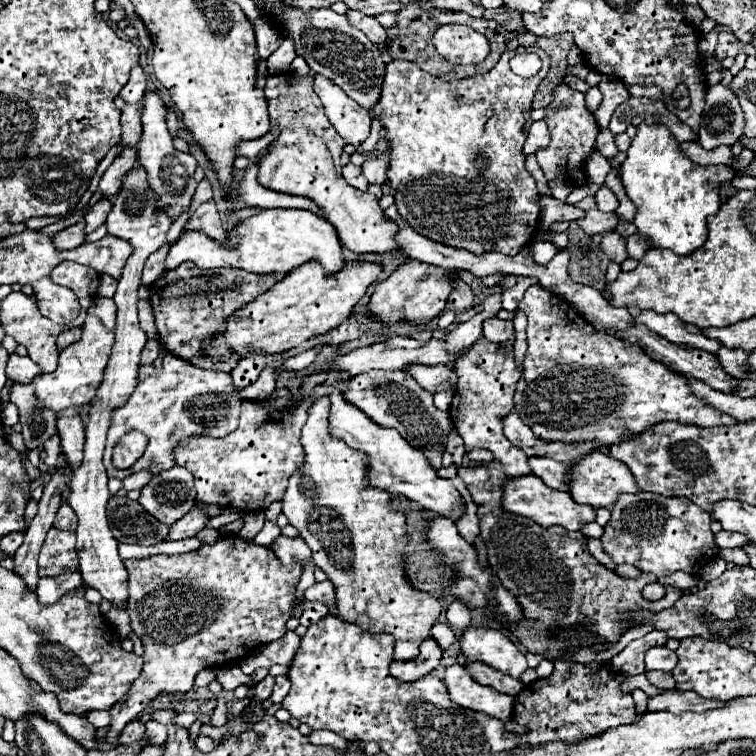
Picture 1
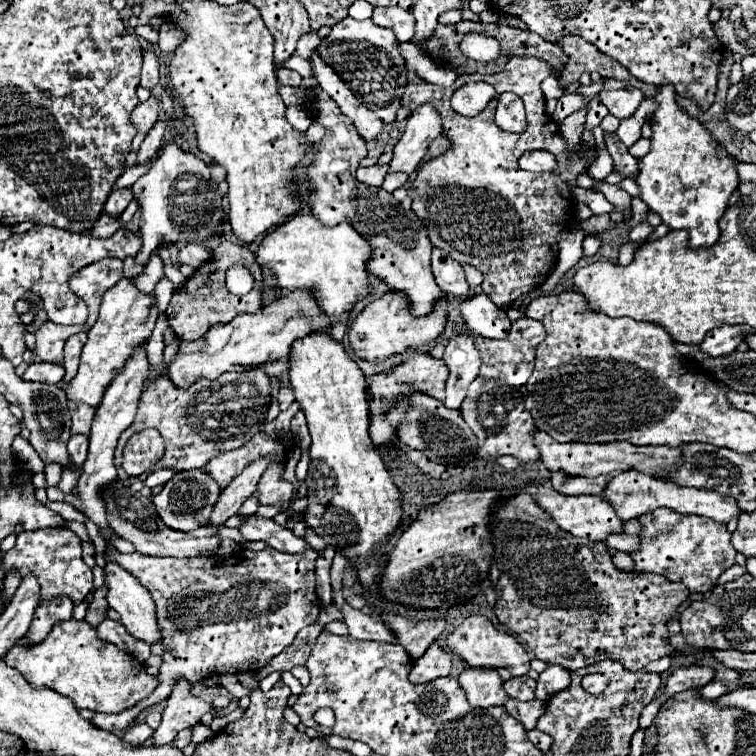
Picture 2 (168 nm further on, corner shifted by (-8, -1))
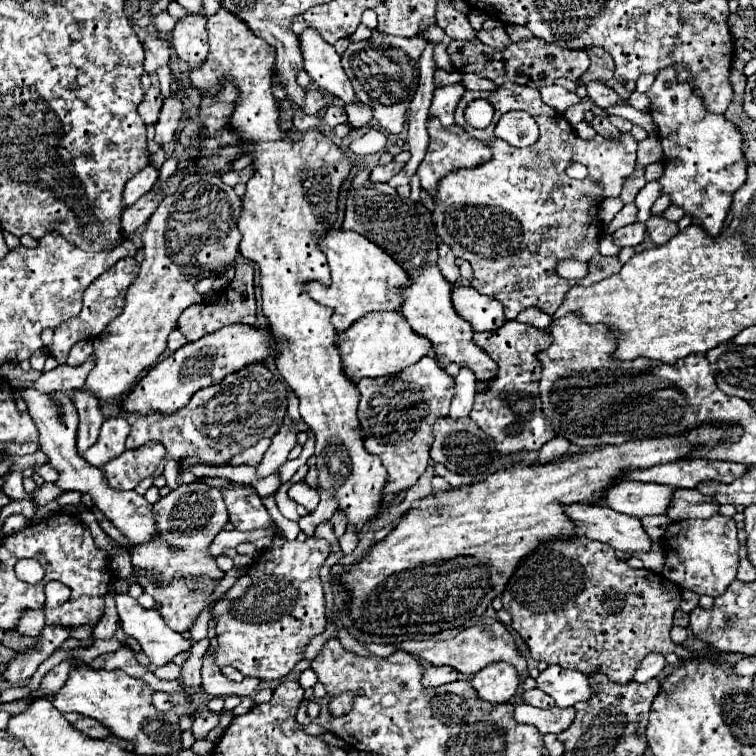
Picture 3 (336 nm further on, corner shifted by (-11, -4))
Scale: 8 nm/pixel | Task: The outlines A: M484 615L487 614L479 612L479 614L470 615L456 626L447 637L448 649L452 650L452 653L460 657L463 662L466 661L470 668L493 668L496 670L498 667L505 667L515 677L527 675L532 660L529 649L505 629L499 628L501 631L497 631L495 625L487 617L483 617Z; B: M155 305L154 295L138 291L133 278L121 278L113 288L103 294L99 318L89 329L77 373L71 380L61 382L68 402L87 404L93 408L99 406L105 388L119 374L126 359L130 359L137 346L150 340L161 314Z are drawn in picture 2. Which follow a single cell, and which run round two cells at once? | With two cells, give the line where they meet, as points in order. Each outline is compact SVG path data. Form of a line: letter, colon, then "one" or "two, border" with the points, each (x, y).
A: one
B: one

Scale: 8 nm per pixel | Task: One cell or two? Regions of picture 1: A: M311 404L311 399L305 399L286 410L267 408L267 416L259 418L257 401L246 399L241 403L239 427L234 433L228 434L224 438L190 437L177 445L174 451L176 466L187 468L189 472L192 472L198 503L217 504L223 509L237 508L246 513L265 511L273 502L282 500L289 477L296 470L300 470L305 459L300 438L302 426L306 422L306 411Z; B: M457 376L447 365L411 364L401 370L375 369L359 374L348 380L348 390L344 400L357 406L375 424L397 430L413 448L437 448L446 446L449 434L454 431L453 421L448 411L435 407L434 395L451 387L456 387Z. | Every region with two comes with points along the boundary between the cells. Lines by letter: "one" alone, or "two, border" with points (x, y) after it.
A: one
B: two, border (401, 369), (418, 382), (434, 394)

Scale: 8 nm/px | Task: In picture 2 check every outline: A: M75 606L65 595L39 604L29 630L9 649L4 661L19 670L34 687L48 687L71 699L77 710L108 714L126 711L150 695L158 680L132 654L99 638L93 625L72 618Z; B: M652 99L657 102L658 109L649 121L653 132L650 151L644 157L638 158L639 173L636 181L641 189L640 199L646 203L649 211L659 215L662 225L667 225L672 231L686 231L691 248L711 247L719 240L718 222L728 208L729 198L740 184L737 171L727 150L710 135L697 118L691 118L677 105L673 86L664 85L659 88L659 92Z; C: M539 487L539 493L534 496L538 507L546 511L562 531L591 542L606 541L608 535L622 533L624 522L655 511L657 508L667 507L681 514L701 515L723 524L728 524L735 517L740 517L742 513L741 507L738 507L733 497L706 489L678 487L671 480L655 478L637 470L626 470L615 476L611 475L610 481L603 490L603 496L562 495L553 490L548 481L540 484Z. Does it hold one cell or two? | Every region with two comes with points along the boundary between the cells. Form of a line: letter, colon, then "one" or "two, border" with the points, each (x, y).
A: two, border (71, 618), (58, 621), (46, 636), (38, 642), (25, 643), (21, 641)
B: one
C: two, border (601, 496), (615, 511), (615, 514), (624, 521)

